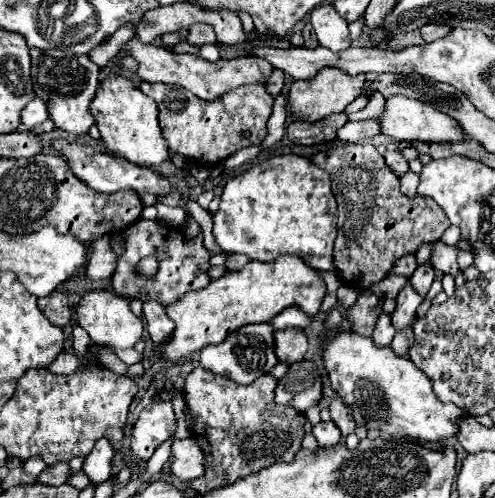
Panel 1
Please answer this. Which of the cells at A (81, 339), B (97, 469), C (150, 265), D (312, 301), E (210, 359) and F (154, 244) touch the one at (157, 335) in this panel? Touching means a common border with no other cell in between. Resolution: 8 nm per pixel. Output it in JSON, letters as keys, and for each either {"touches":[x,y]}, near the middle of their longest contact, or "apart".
{"A":"apart","B":"apart","C":"apart","D":{"touches":[172,330]},"E":"apart","F":{"touches":[156,301]}}

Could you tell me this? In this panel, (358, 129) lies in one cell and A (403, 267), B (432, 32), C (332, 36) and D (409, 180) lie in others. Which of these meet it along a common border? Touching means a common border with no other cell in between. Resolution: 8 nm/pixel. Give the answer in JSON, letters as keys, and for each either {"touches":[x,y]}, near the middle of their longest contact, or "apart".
{"A":"apart","B":"apart","C":"apart","D":"apart"}

